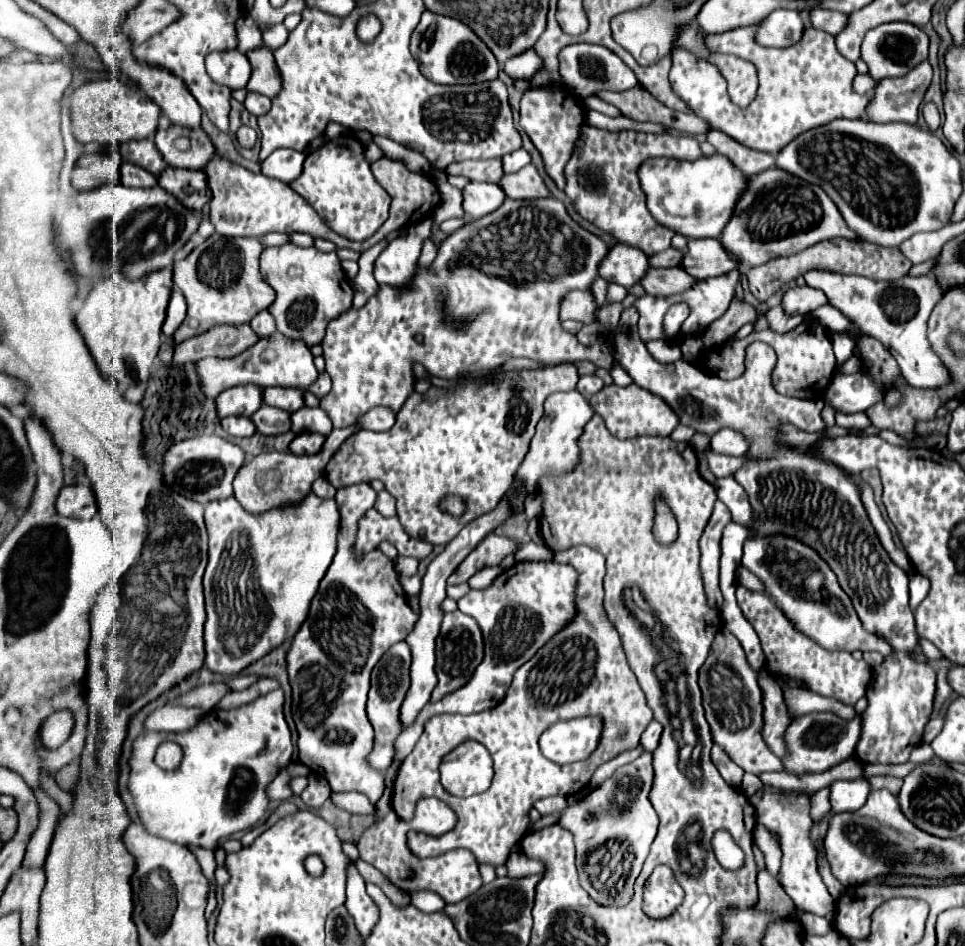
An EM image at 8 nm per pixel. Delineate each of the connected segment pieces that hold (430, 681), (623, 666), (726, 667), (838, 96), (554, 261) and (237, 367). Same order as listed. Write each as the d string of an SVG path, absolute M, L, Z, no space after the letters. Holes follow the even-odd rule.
M513 489L505 495L505 499L501 499L499 507L487 515L481 515L479 519L471 521L467 527L463 527L463 531L429 563L427 567L427 573L423 575L421 579L421 615L419 615L419 621L415 625L415 629L407 635L407 643L411 647L411 655L413 655L413 663L411 663L411 687L405 695L405 701L401 705L401 711L399 711L399 723L401 723L401 729L407 729L419 715L419 711L427 705L429 697L431 697L431 691L433 687L437 685L437 675L435 675L435 639L439 635L439 627L441 627L441 619L443 619L443 609L441 609L441 603L443 599L447 597L445 595L445 587L447 587L447 577L457 569L457 565L471 553L471 549L481 541L485 539L485 535L489 535L495 527L499 527L501 523L505 523L513 513L511 513L511 493Z
M525 505L525 513L529 515L527 533L531 541L549 549L553 561L567 563L577 571L577 615L559 633L555 633L535 653L533 659L517 669L507 697L503 699L503 703L499 703L499 707L477 715L435 715L429 719L429 725L425 725L425 731L415 749L399 767L391 805L403 821L409 821L413 819L415 803L421 797L437 797L457 813L457 825L441 837L433 837L421 831L409 831L407 845L411 853L419 859L439 857L453 849L467 849L475 855L477 865L503 865L511 853L511 847L515 847L515 843L527 833L529 809L537 799L549 795L567 797L587 787L591 775L601 763L639 745L641 733L653 719L637 677L627 665L621 639L603 609L603 555L585 545L569 547L565 551L553 551L541 531L537 531L535 527L539 505ZM587 715L595 715L603 721L603 737L591 759L571 765L557 765L541 755L537 739L549 725L561 719ZM619 727L627 727L627 735L617 739L617 733L621 731ZM469 739L479 741L487 747L493 757L495 777L485 793L473 795L469 799L451 799L451 795L439 783L439 763L445 753Z
M729 629L717 631L709 657L705 659L703 667L699 669L699 687L703 693L703 709L707 723L713 733L713 741L727 751L727 755L745 771L749 773L763 773L763 771L779 771L783 769L777 755L765 745L761 737L763 717L759 707L759 685L755 679L757 671L753 671L747 663L745 651L737 637Z
M739 27L717 35L701 31L701 35L709 51L737 55L755 63L759 73L757 97L747 107L735 105L727 93L727 81L717 65L693 55L683 47L677 47L671 53L671 89L697 117L705 119L711 129L725 131L745 147L755 147L757 151L777 155L807 129L825 125L837 117L859 119L869 103L867 95L857 95L851 89L851 81L857 75L855 63L837 51L833 35L827 35L825 31L809 27L803 31L801 41L785 49L759 47L753 41L753 27Z
M541 197L541 199L525 199L525 201L517 201L517 199L505 199L503 205L481 217L481 219L473 219L473 221L467 221L463 227L459 227L457 231L453 231L439 247L439 253L435 257L435 261L429 265L429 267L421 267L417 263L417 271L415 271L415 277L409 285L405 287L391 287L391 285L385 285L381 283L377 293L359 309L351 307L347 311L343 311L339 317L331 319L329 325L327 325L327 331L325 331L325 337L321 341L321 347L323 347L323 359L325 359L325 371L331 375L333 379L333 387L329 391L329 395L325 395L321 399L321 409L329 415L331 423L333 423L333 429L345 429L349 425L353 425L357 421L357 417L361 417L365 411L369 411L371 407L377 407L377 405L383 405L383 407L389 407L393 409L395 413L403 407L403 403L407 401L407 397L413 393L413 385L415 385L415 373L413 373L413 365L415 363L421 363L425 369L429 369L431 375L435 377L443 377L443 379L455 379L455 377L465 377L467 373L473 373L473 371L481 371L481 369L493 369L501 363L505 363L507 359L511 357L529 357L529 359L535 359L535 361L543 361L543 363L563 363L563 361L591 361L595 363L597 367L605 367L609 369L613 365L613 359L611 359L611 351L607 345L591 345L591 347L585 347L581 345L575 335L567 333L563 327L561 327L561 319L559 319L559 307L561 307L561 301L563 297L569 293L569 291L575 291L575 289L589 289L591 283L595 281L597 277L597 265L599 265L599 259L603 259L603 255L609 251L609 247L595 235L591 235L589 231L585 231L583 227L579 227L571 217L569 213L565 211L565 205L555 199L555 197ZM421 333L425 337L423 343L417 343L415 341L415 335Z
M279 333L259 339L255 347L249 347L237 357L231 359L219 359L219 357L205 357L195 363L197 367L197 377L199 377L199 391L213 399L221 391L233 385L245 385L245 383L255 383L259 387L297 387L297 389L307 389L311 383L317 379L317 369L313 365L313 355L309 347L303 341L293 341L287 339Z

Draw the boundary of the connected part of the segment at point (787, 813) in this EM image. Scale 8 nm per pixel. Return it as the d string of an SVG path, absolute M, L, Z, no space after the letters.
M767 787L763 794L763 801L755 807L755 817L759 823L763 823L767 829L775 831L781 837L781 873L779 873L779 883L785 889L785 893L793 899L797 911L811 911L817 915L825 915L833 911L835 901L829 895L815 863L815 849L809 841L809 831L811 831L811 817L809 817L809 797L783 797L781 790Z

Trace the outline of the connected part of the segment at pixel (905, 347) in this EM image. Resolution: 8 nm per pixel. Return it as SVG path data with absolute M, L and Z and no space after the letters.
M809 271L804 275L808 286L821 289L829 303L847 315L865 335L879 339L897 359L909 385L931 389L947 383L947 369L933 353L927 341L927 319L931 309L943 297L941 287L931 275L901 277L897 281L873 281L859 275L837 275L831 271Z

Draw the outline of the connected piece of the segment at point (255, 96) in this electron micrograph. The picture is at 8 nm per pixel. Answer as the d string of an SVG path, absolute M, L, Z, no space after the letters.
M249 91L243 105L247 107L249 113L253 113L253 115L259 117L259 115L263 115L263 113L267 113L267 111L271 109L271 99L269 99L269 97L263 97L263 95L259 95L259 93Z

